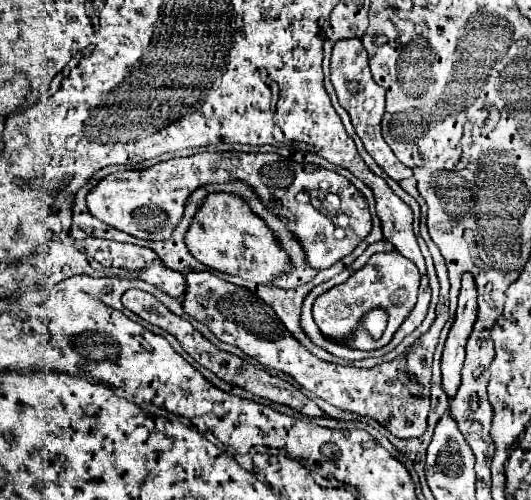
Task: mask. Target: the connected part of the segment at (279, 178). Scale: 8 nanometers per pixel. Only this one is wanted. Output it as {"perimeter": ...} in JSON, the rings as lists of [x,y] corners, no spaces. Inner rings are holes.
{"perimeter":[[[203,152],[189,158],[175,158],[159,162],[147,170],[125,170],[105,176],[87,196],[87,208],[101,222],[127,232],[143,240],[167,240],[171,238],[175,224],[181,222],[185,214],[187,198],[205,184],[223,182],[245,182],[263,202],[263,206],[285,222],[287,230],[297,238],[305,254],[305,262],[313,270],[323,270],[333,266],[337,260],[345,258],[369,232],[371,214],[365,196],[337,172],[299,164],[283,158],[277,152],[265,154],[245,154],[245,152]],[[347,216],[343,240],[335,240],[333,230],[337,228],[337,218]]]}

